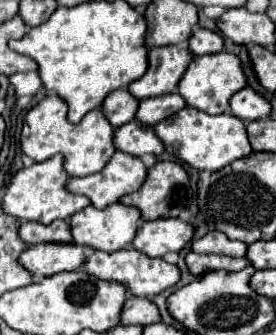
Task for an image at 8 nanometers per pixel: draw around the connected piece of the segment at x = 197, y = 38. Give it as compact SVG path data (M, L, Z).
M197 25L191 39L189 39L189 49L193 51L193 55L219 53L219 51L223 51L223 37L217 31Z

